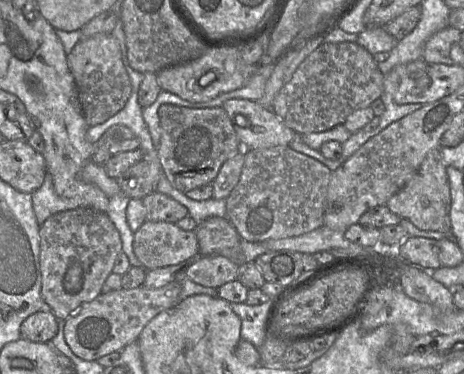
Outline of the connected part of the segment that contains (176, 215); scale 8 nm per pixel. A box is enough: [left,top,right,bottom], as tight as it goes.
[142,192,189,223]

